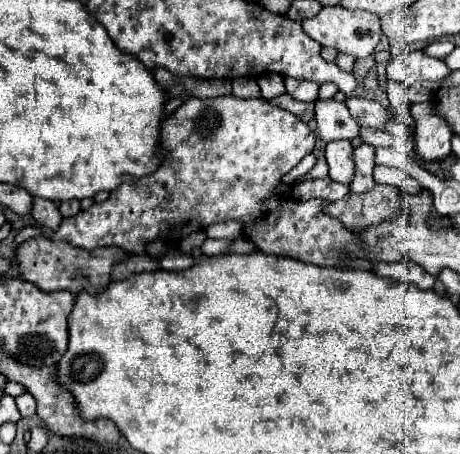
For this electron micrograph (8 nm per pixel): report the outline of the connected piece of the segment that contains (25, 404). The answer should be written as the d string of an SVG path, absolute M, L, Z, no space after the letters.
M20 395L16 399L16 405L22 417L32 417L36 413L36 399L32 395Z

